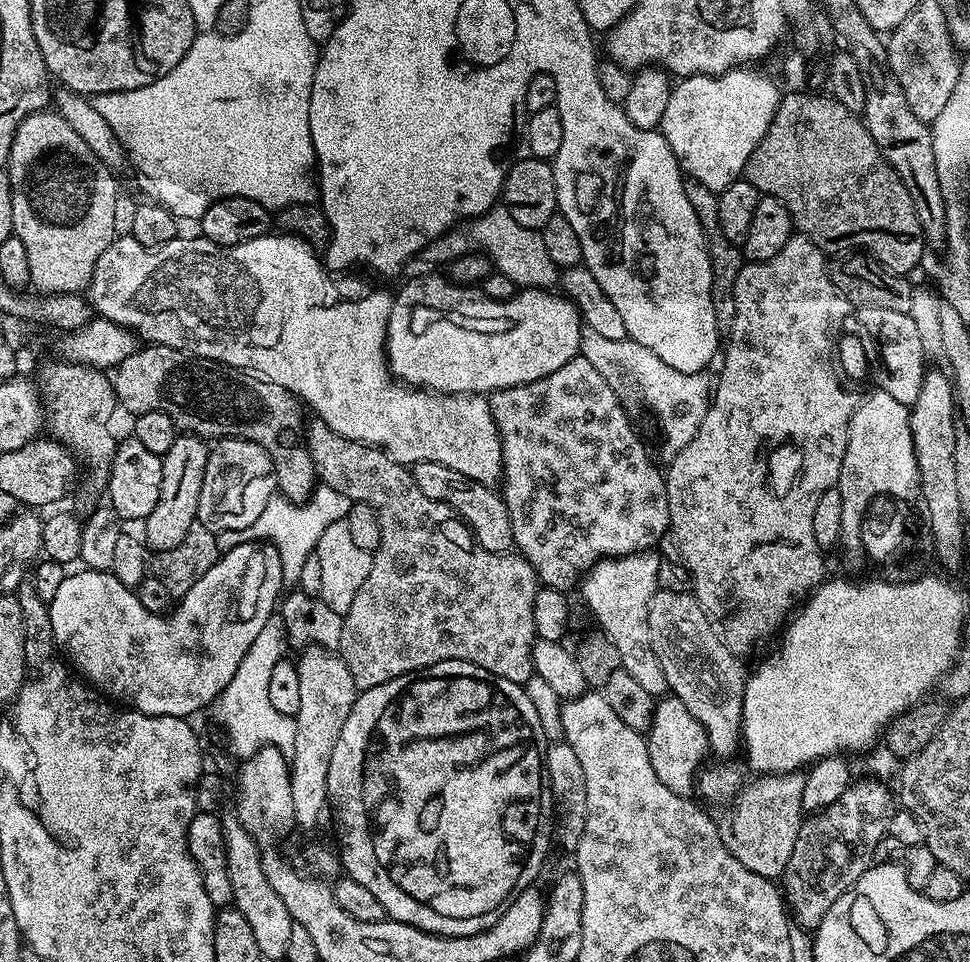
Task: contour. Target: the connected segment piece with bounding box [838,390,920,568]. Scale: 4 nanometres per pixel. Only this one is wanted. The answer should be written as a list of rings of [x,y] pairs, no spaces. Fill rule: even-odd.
[[[872,390],[868,397],[857,403],[854,414],[850,418],[848,427],[848,441],[846,442],[846,454],[842,458],[842,470],[840,471],[839,489],[842,494],[842,530],[840,531],[839,547],[844,548],[844,560],[852,568],[860,568],[866,563],[860,527],[863,516],[867,512],[876,496],[895,497],[901,502],[915,497],[920,491],[920,479],[918,478],[918,462],[914,458],[914,440],[910,434],[910,418],[908,417],[909,405],[897,402],[890,394],[879,390]]]

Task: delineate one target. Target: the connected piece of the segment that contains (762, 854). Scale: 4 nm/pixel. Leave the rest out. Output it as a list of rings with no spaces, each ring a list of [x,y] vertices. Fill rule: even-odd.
[[[804,772],[760,774],[752,779],[756,780],[749,784],[747,781],[723,809],[725,812],[718,816],[720,837],[726,850],[730,850],[746,870],[754,870],[754,874],[775,881],[790,862],[801,821],[806,816],[802,806]]]

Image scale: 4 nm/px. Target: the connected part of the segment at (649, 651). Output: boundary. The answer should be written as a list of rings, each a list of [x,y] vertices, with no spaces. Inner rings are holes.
[[[649,550],[599,560],[589,572],[584,573],[578,588],[578,592],[584,595],[589,610],[600,623],[597,624],[599,631],[612,637],[614,646],[618,646],[620,667],[625,668],[654,698],[663,697],[669,691],[666,674],[650,642],[648,621],[650,602],[658,591],[658,562],[661,559],[659,551]]]

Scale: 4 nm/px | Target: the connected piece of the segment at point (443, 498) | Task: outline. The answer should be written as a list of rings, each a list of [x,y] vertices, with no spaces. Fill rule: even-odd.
[[[418,462],[411,465],[410,471],[414,482],[430,498],[443,504],[449,504],[456,515],[472,530],[476,542],[491,552],[512,552],[512,527],[510,514],[503,495],[495,487],[474,482],[466,474],[458,474],[458,470],[450,470],[450,466],[442,466],[442,462]]]

